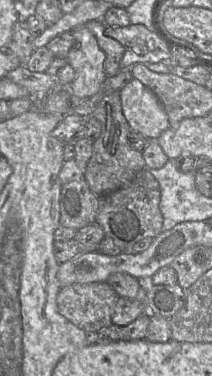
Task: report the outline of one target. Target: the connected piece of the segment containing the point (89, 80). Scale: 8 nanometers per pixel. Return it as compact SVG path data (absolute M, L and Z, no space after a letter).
M85 26L74 29L72 35L74 43L66 59L75 71L75 79L69 91L76 98L86 99L96 95L108 77L104 70L105 53Z

